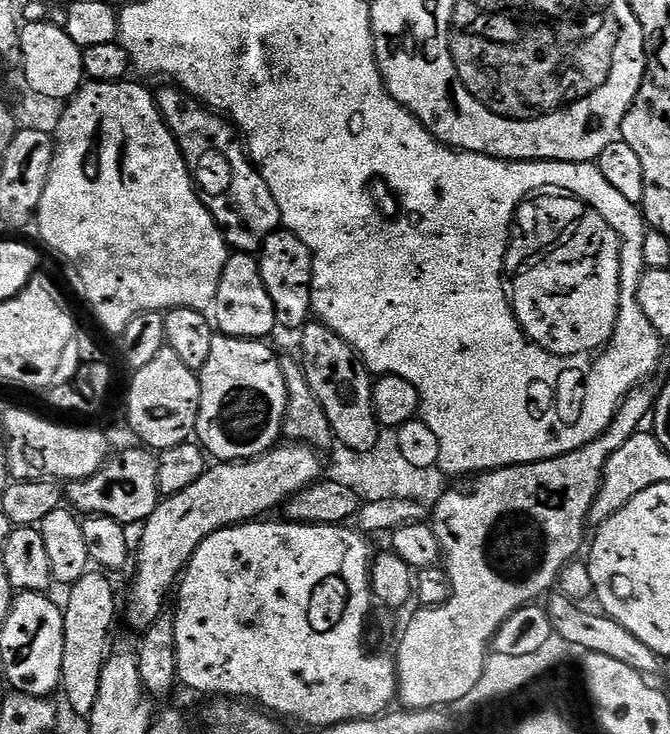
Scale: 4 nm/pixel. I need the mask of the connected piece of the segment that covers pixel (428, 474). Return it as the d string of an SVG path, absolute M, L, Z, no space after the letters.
M393 429L381 431L373 450L356 456L345 444L335 443L329 453L330 472L328 478L354 490L362 502L378 502L387 499L417 501L425 506L434 506L445 491L446 477L440 468L416 467L403 457L398 448L397 436Z

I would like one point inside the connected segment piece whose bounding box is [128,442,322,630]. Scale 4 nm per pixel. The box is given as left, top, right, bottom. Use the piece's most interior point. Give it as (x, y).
(237, 492)

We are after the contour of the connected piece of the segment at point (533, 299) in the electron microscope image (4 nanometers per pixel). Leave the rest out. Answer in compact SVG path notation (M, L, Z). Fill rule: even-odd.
M537 194L525 200L524 203L517 208L516 218L512 225L512 235L508 238L508 253L504 259L504 271L507 279L510 281L510 299L512 301L512 309L516 311L516 320L522 326L522 330L528 335L528 338L533 340L539 348L555 356L583 357L585 354L588 354L584 352L592 352L591 354L599 353L601 349L607 345L608 341L611 340L614 330L616 329L616 319L620 313L620 243L618 242L618 236L614 234L614 230L610 230L610 226L606 226L606 221L603 220L602 214L598 214L590 206L586 206L582 201L576 199L575 196L569 196L567 194Z

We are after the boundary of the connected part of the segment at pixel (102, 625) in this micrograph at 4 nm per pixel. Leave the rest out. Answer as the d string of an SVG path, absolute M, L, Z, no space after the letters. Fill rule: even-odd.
M89 570L78 582L67 589L68 601L63 601L64 645L62 646L62 678L60 688L64 700L86 718L98 702L98 686L102 678L104 661L110 654L108 638L112 634L112 623L116 620L116 592L109 577L100 570Z

